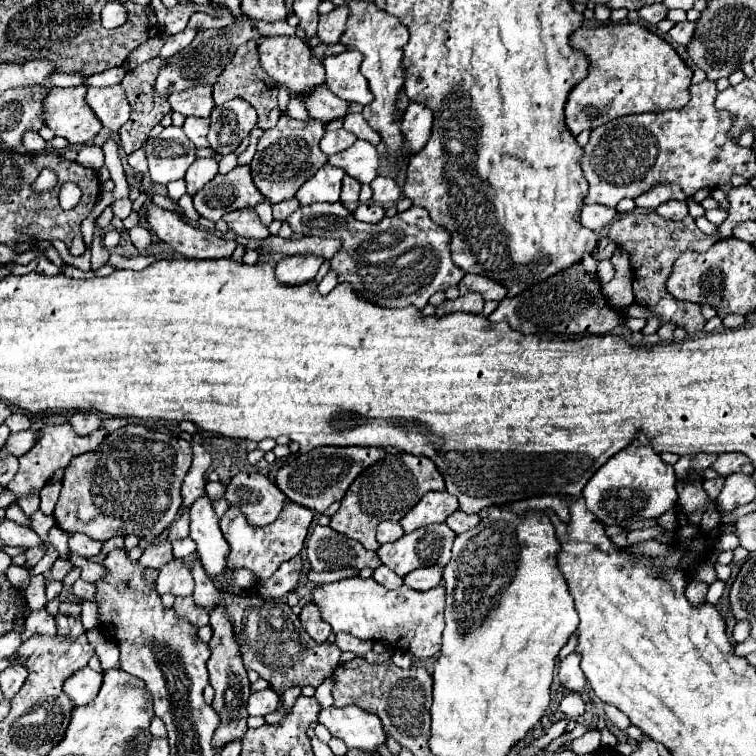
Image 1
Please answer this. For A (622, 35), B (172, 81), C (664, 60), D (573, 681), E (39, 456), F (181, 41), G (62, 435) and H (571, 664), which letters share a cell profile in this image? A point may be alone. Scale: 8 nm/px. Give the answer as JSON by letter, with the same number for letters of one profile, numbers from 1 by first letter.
{"A":1,"B":2,"C":1,"D":3,"E":4,"F":5,"G":4,"H":3}

